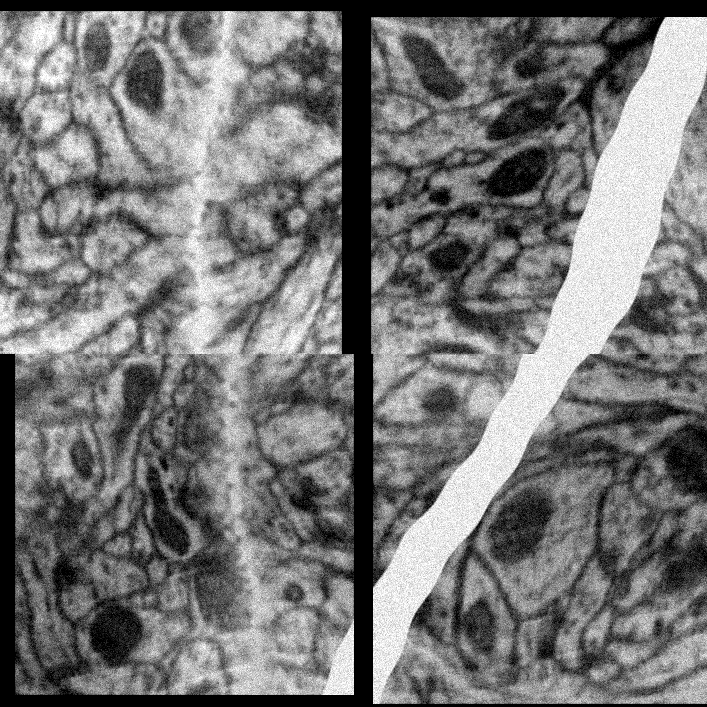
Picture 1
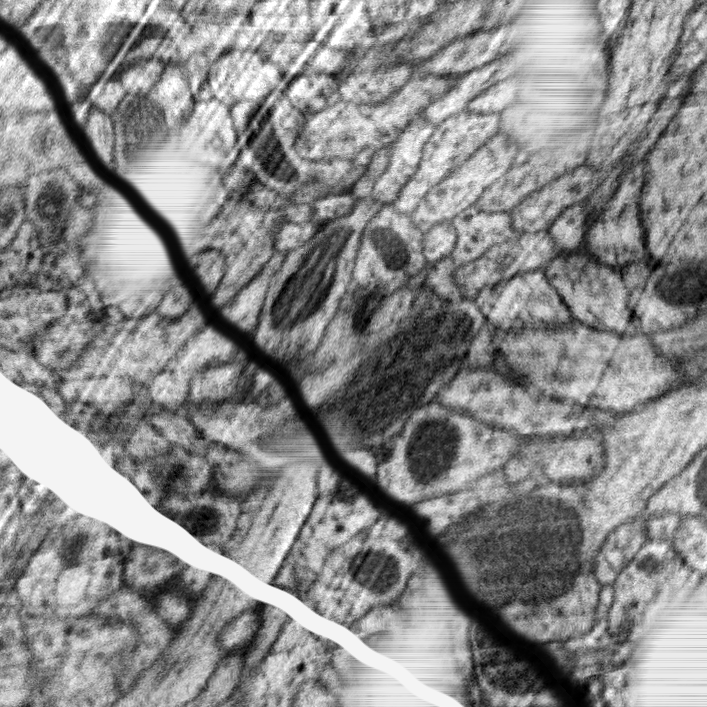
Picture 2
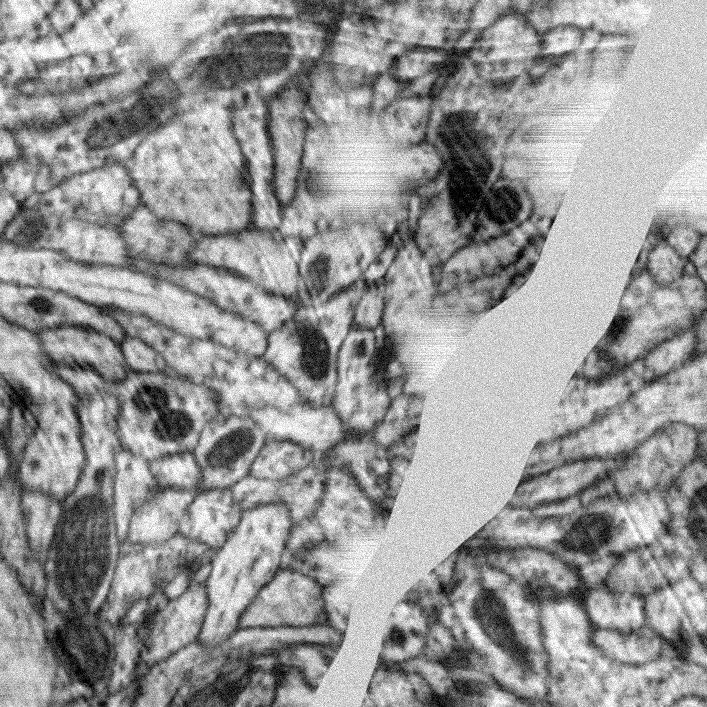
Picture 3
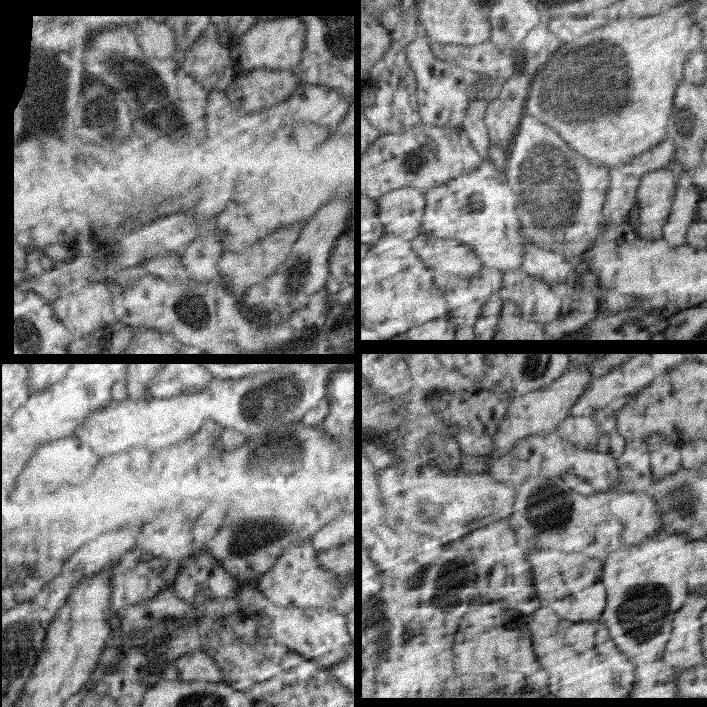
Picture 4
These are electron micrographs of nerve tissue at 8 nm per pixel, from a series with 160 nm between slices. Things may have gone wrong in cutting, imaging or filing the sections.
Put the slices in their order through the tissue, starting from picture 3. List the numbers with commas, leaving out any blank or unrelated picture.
3, 1, 4, 2

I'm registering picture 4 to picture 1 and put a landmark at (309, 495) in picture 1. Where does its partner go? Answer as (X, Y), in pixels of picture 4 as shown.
(450, 66)

